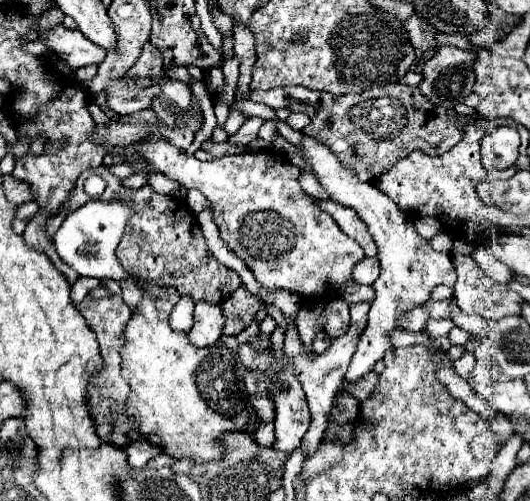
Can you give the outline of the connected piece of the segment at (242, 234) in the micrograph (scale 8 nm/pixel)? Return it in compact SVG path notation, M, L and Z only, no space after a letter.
M157 131L149 133L141 139L135 149L139 155L167 179L177 181L185 189L199 189L213 205L215 223L219 227L221 239L229 245L229 249L239 255L245 265L253 271L255 279L269 289L289 289L303 295L337 295L339 287L351 279L353 267L365 257L363 249L347 237L333 217L319 209L313 197L309 197L297 177L299 169L289 161L281 159L273 151L259 151L259 153L241 153L241 155L227 155L213 161L199 161L193 155L185 155L183 149L171 145L163 135Z

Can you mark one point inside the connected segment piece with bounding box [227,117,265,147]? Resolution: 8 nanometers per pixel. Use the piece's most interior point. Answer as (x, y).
(248, 132)

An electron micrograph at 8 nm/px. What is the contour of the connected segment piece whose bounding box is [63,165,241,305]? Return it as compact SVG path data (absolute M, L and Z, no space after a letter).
M105 165L81 173L81 177L77 179L75 191L71 191L69 201L65 203L63 213L73 211L73 209L81 207L85 201L89 201L90 195L87 195L83 189L85 179L89 175L99 175L105 179L106 183L104 192L98 197L91 197L92 199L110 201L118 198L119 195L133 199L133 211L129 217L129 225L125 227L125 233L117 247L117 259L129 275L141 277L147 281L155 281L163 287L175 287L179 293L189 295L193 301L207 301L213 305L223 303L241 285L239 275L235 271L231 271L229 267L225 267L223 263L219 263L209 253L207 241L201 233L197 217L193 215L193 211L189 209L189 205L183 199L175 201L169 195L155 193L149 185L143 189L137 189L137 191L125 189L125 187L121 187L121 179L117 179Z

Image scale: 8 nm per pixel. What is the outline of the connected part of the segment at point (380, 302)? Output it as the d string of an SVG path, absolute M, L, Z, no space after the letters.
M303 133L303 139L299 143L299 151L301 151L301 157L311 165L311 173L315 175L319 185L327 191L327 195L335 203L341 203L341 205L357 211L357 215L363 219L369 233L373 235L373 241L375 241L377 251L379 251L377 259L381 263L381 275L373 285L377 295L375 295L375 301L371 305L369 319L367 319L367 325L361 333L357 351L355 351L351 365L349 365L349 371L345 375L345 381L357 381L359 377L369 373L379 359L383 359L383 353L391 347L389 333L393 329L397 329L403 313L411 311L413 307L423 305L429 299L431 289L435 285L447 285L447 287L455 285L455 267L453 267L451 257L447 253L433 251L429 241L425 241L417 235L411 215L401 211L395 205L395 201L389 195L385 195L383 191L379 191L375 185L361 183L357 179L355 171L345 167L329 151L329 147L325 147L323 143L319 143L313 137Z

